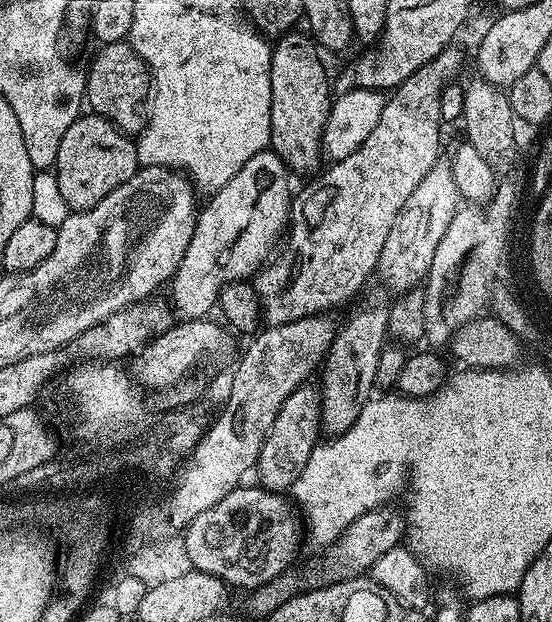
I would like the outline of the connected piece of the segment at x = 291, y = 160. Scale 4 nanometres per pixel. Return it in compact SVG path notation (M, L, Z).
M297 31L286 32L272 45L269 143L290 173L313 174L322 167L321 131L325 128L331 107L331 76L321 65L322 53L312 35Z

